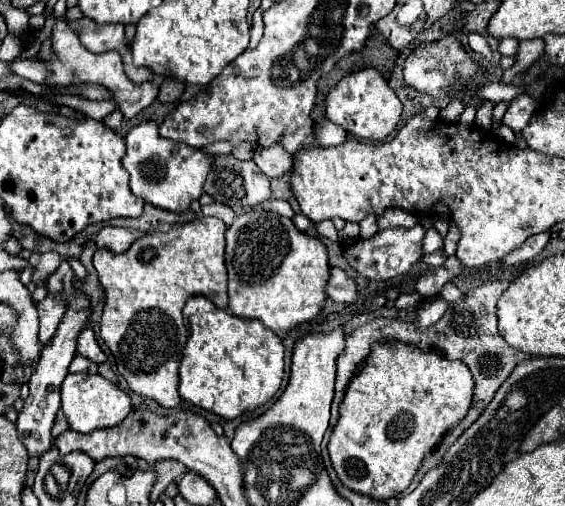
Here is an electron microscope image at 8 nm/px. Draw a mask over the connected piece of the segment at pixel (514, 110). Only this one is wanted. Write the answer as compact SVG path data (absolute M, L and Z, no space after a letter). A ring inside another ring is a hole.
M521 93L509 103L509 109L503 117L503 125L511 127L513 131L521 131L529 123L529 119L535 115L535 111L537 111L537 103L525 93Z

